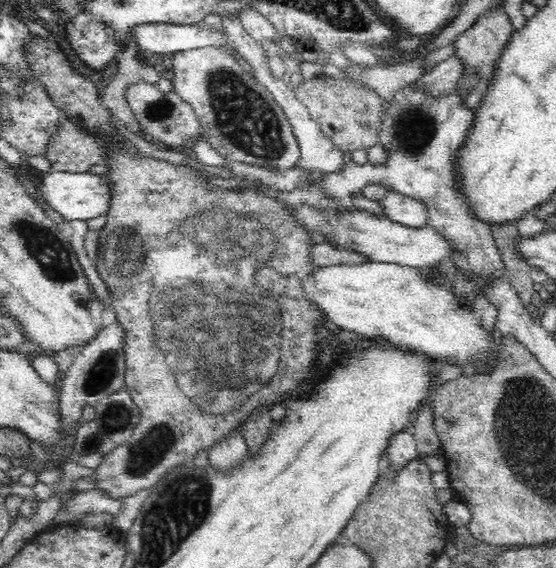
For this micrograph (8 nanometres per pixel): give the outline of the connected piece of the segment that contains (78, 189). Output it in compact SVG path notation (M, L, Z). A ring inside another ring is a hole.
M48 172L44 174L41 182L42 187L38 189L40 196L60 213L66 220L90 220L96 216L104 216L108 214L108 208L112 199L112 185L108 175L96 175L88 172L72 173L72 172Z

